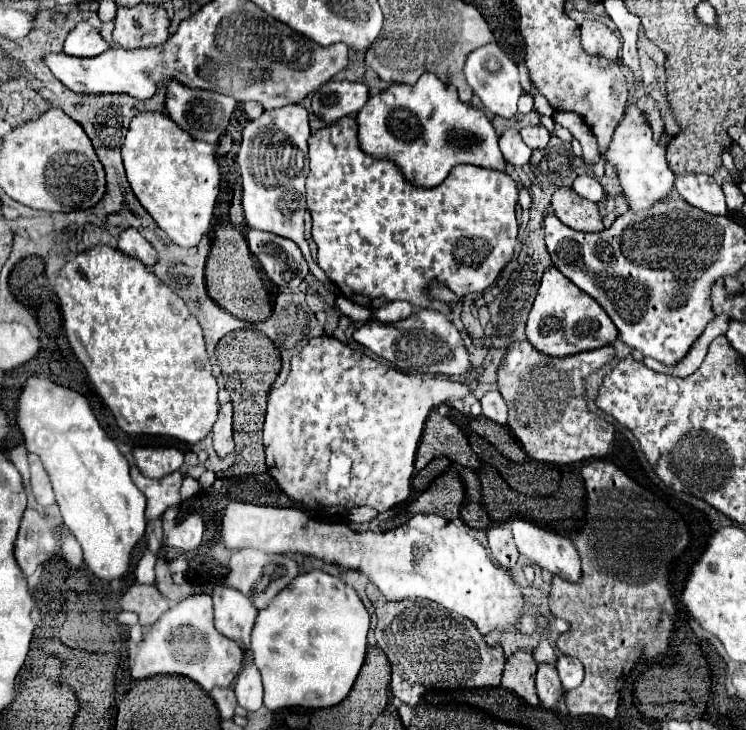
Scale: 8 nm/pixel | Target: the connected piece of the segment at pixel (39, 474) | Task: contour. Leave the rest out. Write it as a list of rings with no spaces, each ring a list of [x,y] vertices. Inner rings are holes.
[[[30,454],[30,482],[32,482],[32,492],[34,492],[34,498],[40,506],[52,506],[56,504],[54,500],[54,492],[52,492],[52,484],[50,484],[50,478],[40,462],[38,456]]]

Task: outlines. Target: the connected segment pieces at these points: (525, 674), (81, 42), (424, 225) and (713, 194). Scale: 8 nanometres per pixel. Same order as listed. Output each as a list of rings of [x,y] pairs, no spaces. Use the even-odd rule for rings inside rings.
[[[514,652],[506,660],[506,668],[502,674],[502,687],[524,698],[530,704],[540,704],[534,688],[536,678],[536,660],[530,652]]]
[[[80,22],[64,40],[64,54],[70,56],[98,56],[108,50],[108,44],[88,22]]]
[[[354,116],[312,132],[308,148],[310,176],[306,182],[306,202],[312,214],[312,238],[318,246],[318,266],[354,304],[376,310],[386,302],[408,300],[414,306],[426,308],[430,304],[428,284],[432,280],[444,282],[458,298],[464,298],[484,292],[510,262],[518,236],[514,214],[518,188],[510,174],[458,164],[442,184],[434,188],[414,186],[396,170],[392,160],[374,158],[360,148]]]
[[[706,174],[676,176],[676,190],[688,204],[692,204],[708,214],[714,214],[714,216],[728,214],[728,208],[724,202],[724,192],[712,176],[706,176]]]

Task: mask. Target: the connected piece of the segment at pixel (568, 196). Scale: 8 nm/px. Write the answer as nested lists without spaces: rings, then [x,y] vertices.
[[[562,186],[552,196],[554,214],[562,224],[578,232],[600,232],[604,230],[600,210],[594,202],[580,198],[572,188]]]

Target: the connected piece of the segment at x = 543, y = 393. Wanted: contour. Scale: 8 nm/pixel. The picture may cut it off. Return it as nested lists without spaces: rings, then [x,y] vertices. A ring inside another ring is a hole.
[[[528,340],[510,344],[498,370],[498,390],[508,404],[508,426],[530,458],[552,464],[574,464],[602,458],[616,450],[614,426],[592,414],[584,398],[584,378],[610,364],[614,354],[614,348],[606,346],[568,356],[568,360],[550,360]]]

